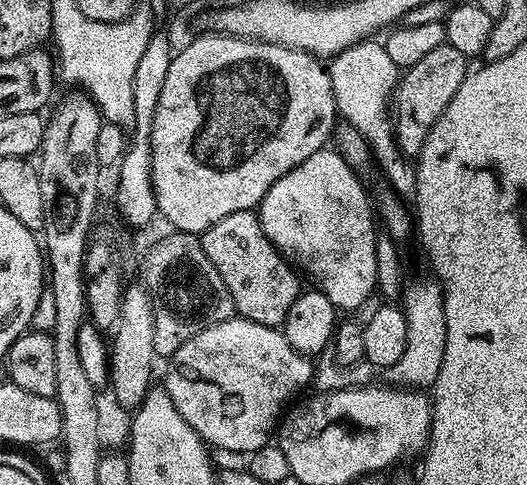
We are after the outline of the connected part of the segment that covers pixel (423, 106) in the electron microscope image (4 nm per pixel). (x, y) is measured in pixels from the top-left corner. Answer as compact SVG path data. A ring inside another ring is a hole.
M447 44L433 50L418 64L407 67L399 75L394 91L394 129L396 145L401 155L415 156L420 152L420 145L426 140L430 128L446 112L450 100L454 100L454 92L462 84L462 80L470 73L469 59L464 57L458 48Z

